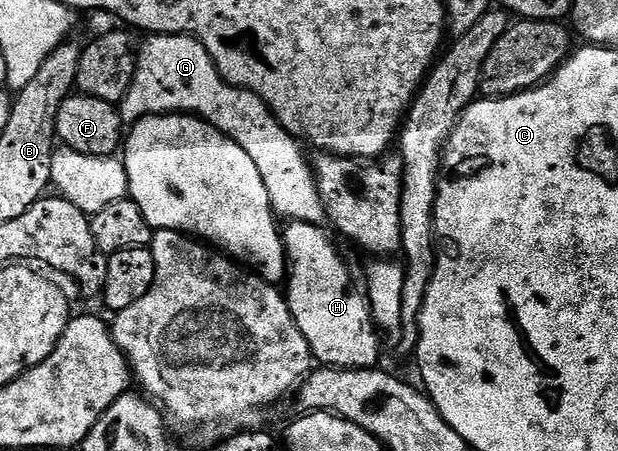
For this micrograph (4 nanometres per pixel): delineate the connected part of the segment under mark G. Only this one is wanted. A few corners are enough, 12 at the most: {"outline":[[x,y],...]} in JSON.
{"outline":[[193,35],[145,38],[122,120],[188,113],[244,147],[287,222],[323,220],[295,134]]}

